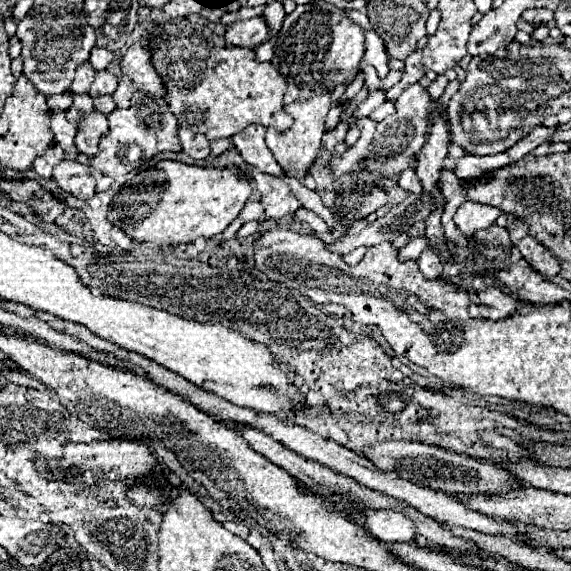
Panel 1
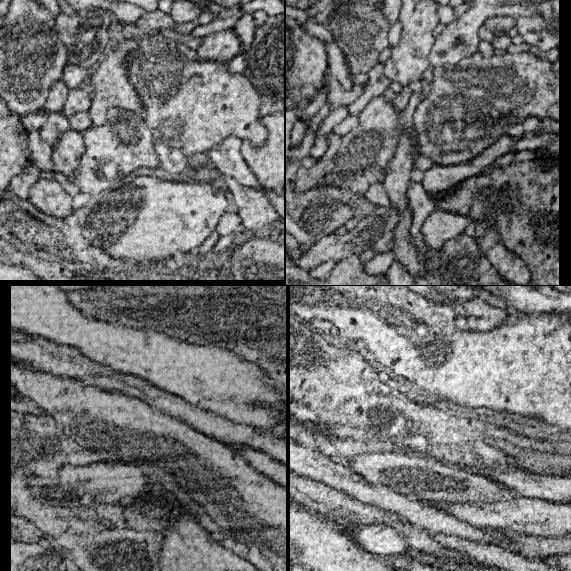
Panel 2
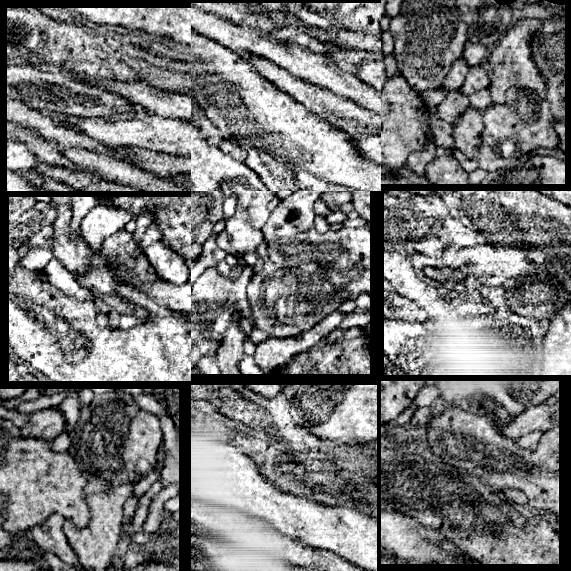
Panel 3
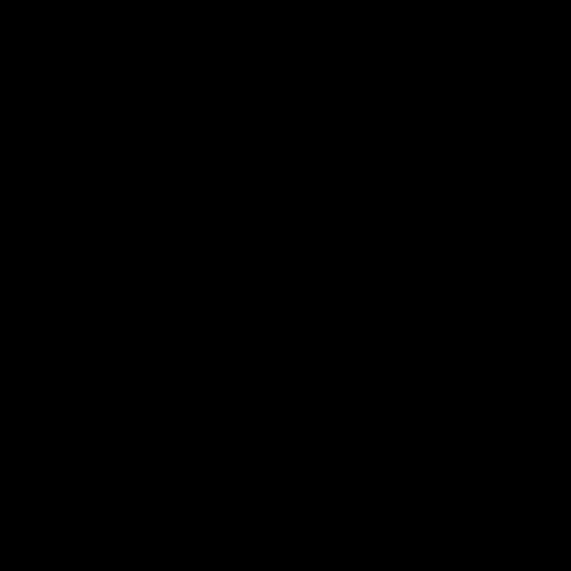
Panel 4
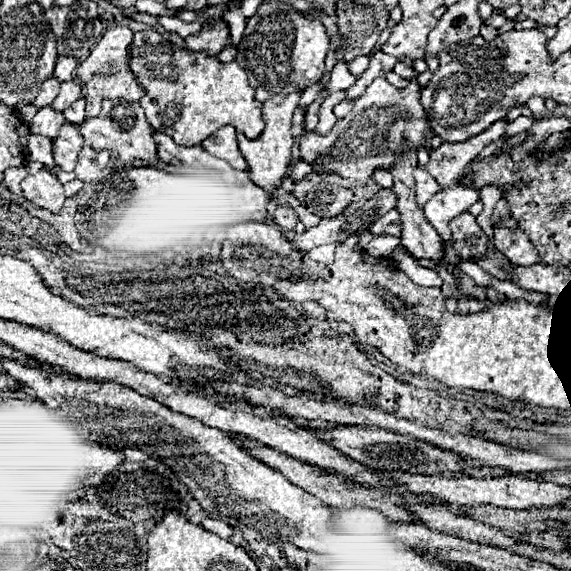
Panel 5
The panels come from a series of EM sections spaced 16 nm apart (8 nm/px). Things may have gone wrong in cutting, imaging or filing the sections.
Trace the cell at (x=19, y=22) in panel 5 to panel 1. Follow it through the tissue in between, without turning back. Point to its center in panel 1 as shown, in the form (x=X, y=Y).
(x=55, y=37)

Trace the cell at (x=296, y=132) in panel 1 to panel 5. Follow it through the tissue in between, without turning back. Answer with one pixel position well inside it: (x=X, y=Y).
(x=267, y=156)

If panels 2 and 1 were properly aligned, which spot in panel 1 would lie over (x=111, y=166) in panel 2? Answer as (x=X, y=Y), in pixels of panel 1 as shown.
(x=135, y=151)

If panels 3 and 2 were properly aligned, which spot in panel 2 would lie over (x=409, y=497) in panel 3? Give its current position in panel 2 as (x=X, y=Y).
(x=225, y=332)

